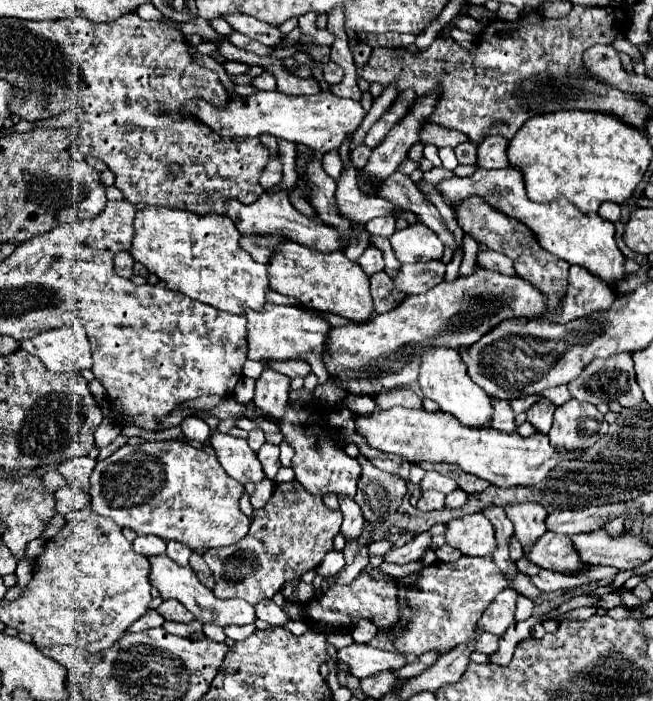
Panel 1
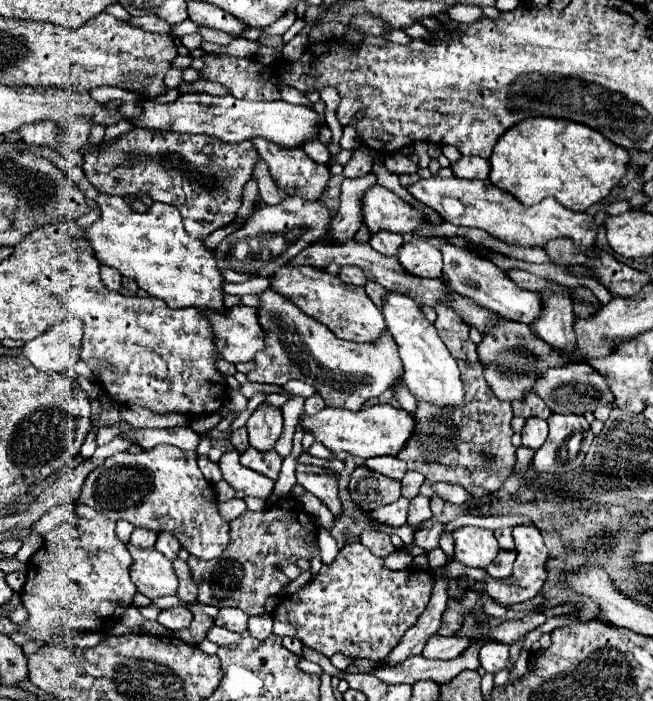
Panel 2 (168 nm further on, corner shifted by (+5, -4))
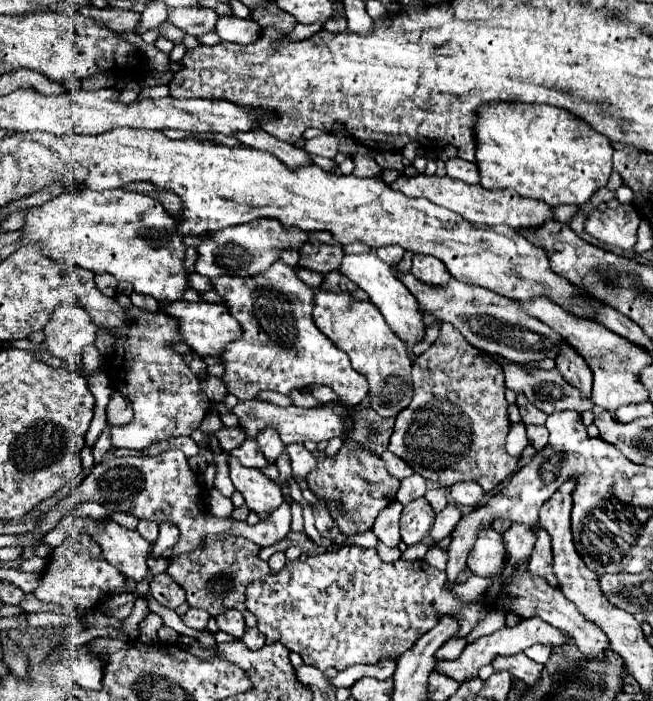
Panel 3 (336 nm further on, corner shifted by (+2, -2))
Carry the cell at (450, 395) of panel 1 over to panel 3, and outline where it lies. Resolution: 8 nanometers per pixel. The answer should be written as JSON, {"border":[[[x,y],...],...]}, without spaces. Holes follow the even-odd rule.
{"border":[[[375,251],[359,253],[359,255],[343,255],[343,261],[339,265],[339,273],[345,275],[347,279],[351,279],[359,289],[363,289],[369,295],[369,301],[381,311],[387,325],[395,331],[395,335],[399,335],[399,339],[403,339],[403,343],[407,347],[415,347],[425,337],[425,327],[423,327],[423,319],[419,313],[417,299],[393,275],[391,267],[375,255]]]}

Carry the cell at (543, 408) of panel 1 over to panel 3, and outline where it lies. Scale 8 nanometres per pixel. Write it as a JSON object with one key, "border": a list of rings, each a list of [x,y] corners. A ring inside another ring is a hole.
{"border":[[[527,425],[527,439],[537,451],[541,451],[547,445],[547,437],[549,437],[547,427],[543,427],[543,425]]]}

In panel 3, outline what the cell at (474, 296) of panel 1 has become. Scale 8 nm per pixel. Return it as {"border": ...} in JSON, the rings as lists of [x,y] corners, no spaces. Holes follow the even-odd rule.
{"border":[[[275,261],[263,275],[251,275],[247,279],[223,275],[211,279],[211,287],[243,327],[243,335],[227,345],[221,355],[225,369],[223,383],[229,395],[247,401],[255,399],[261,391],[289,395],[293,389],[327,385],[347,407],[367,397],[367,379],[363,379],[363,375],[351,367],[349,357],[315,327],[311,317],[311,299],[315,291],[295,275],[293,267]]]}

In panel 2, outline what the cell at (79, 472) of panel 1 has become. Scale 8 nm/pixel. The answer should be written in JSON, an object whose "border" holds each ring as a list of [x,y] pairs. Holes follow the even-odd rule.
{"border":[[[74,501],[76,509],[68,523],[58,525],[56,529],[44,535],[44,545],[28,559],[28,573],[22,591],[22,601],[28,611],[26,623],[20,625],[20,631],[38,643],[50,643],[54,635],[82,635],[86,631],[100,631],[108,615],[108,629],[116,623],[112,619],[122,619],[126,609],[132,605],[136,595],[136,585],[130,579],[132,557],[126,549],[126,543],[120,541],[114,533],[114,521],[98,513],[96,509]]]}

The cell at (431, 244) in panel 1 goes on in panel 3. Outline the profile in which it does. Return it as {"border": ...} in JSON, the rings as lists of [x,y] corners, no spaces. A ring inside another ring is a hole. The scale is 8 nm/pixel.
{"border":[[[415,255],[413,257],[413,269],[411,269],[411,273],[419,281],[423,281],[423,283],[435,287],[435,289],[443,289],[451,281],[451,275],[443,267],[443,263],[439,259],[431,257],[431,255]]]}

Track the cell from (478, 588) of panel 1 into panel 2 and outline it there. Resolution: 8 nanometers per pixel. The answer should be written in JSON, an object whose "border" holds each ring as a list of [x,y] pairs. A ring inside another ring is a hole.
{"border":[[[486,641],[480,647],[480,665],[488,671],[488,673],[498,673],[500,669],[508,667],[508,647],[500,645],[496,641]]]}

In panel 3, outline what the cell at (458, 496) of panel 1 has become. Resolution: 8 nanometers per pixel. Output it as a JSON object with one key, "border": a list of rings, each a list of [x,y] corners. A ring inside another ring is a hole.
{"border":[[[431,489],[431,491],[427,491],[427,493],[425,493],[425,499],[427,499],[429,505],[435,509],[435,513],[439,513],[441,509],[445,509],[445,505],[449,503],[443,489]]]}

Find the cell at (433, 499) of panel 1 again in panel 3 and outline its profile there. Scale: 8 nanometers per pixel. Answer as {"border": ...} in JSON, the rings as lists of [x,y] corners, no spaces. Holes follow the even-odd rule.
{"border":[[[419,497],[403,507],[401,515],[401,541],[405,545],[421,543],[435,523],[435,513],[425,497]]]}

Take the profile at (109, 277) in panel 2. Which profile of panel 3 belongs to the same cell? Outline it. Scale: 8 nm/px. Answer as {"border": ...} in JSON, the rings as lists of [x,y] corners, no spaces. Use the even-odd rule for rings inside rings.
{"border":[[[97,275],[95,283],[97,283],[97,289],[103,295],[107,295],[107,297],[115,297],[117,295],[117,281],[111,275]]]}

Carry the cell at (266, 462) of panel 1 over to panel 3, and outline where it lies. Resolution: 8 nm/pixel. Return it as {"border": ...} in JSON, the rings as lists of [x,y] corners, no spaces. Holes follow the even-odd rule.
{"border":[[[245,439],[243,445],[231,449],[229,455],[235,455],[235,457],[241,461],[241,465],[245,465],[245,467],[257,467],[257,469],[261,469],[261,467],[271,465],[271,463],[263,457],[263,453],[259,451],[259,445],[257,445],[255,441],[251,441],[251,439]]]}

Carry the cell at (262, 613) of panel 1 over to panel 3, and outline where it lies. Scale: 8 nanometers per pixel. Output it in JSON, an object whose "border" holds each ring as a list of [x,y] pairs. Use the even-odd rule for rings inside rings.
{"border":[[[253,627],[253,629],[245,629],[245,633],[243,633],[243,637],[241,637],[241,643],[243,643],[247,649],[251,649],[251,651],[257,651],[259,647],[265,645],[263,635],[257,631],[257,627]]]}

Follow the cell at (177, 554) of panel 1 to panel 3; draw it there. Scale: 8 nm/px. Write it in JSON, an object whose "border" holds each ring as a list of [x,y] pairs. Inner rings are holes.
{"border":[[[159,523],[159,537],[155,541],[155,557],[161,557],[161,553],[169,547],[173,547],[179,541],[179,529],[173,523]]]}

